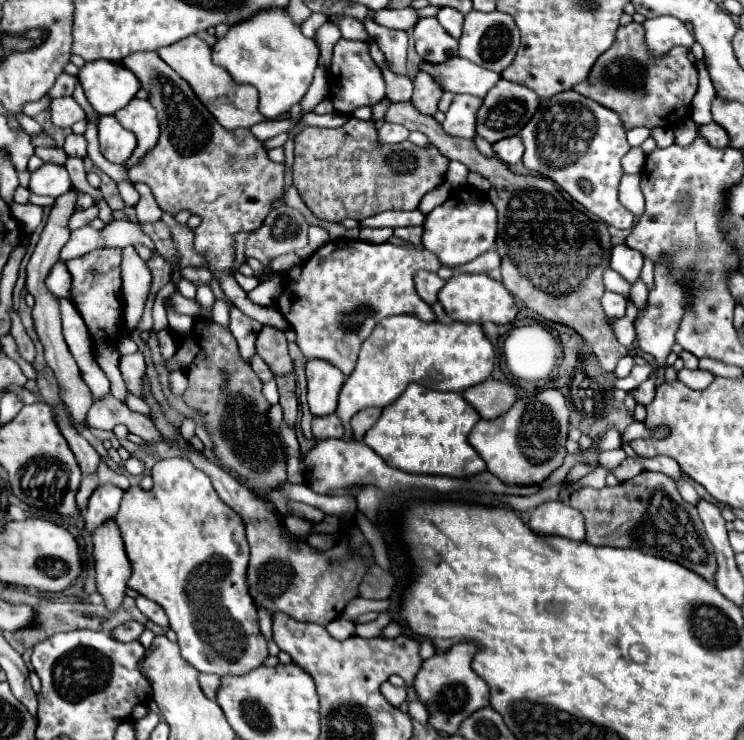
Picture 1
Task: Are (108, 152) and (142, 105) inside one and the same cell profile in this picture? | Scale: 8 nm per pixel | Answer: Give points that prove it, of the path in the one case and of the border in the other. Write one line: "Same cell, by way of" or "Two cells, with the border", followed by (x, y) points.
Two cells, with the border (114, 115), (116, 120), (124, 128), (133, 132), (137, 138), (136, 149), (125, 165)

